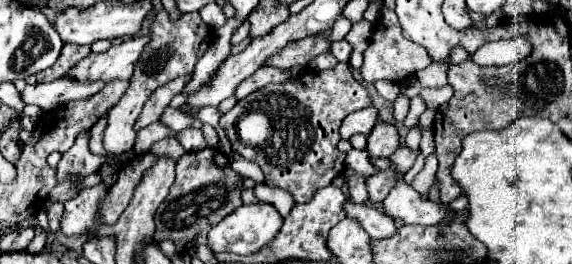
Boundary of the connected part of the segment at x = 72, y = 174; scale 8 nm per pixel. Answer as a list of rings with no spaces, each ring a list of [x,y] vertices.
[[[86,130],[86,132],[82,132],[78,136],[74,146],[68,152],[62,154],[62,160],[60,160],[58,168],[56,168],[56,180],[58,182],[72,180],[76,184],[84,176],[96,172],[104,164],[102,156],[94,156],[88,150],[88,140],[90,140],[90,132]]]

